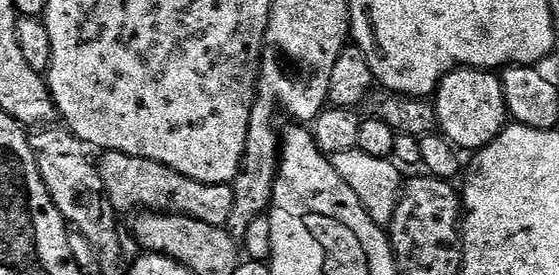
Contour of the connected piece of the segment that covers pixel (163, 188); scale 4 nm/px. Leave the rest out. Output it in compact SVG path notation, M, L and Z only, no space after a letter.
M110 150L98 156L97 166L105 193L120 216L142 209L147 213L188 215L197 221L205 221L205 225L226 228L236 203L236 188L232 184L193 181L193 177L185 177L157 161Z

